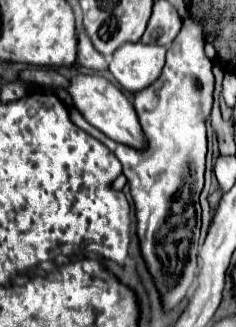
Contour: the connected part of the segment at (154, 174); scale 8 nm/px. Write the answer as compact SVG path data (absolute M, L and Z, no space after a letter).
M191 17L183 19L181 31L167 49L167 63L161 77L147 89L135 93L135 111L145 135L149 135L149 147L145 151L135 151L127 145L111 141L99 129L93 129L75 107L71 109L71 121L101 141L123 165L123 175L129 181L135 203L141 255L165 311L177 307L195 281L201 229L199 193L204 185L207 153L205 121L211 113L215 91L215 77L211 69L213 63L205 55L203 25Z

